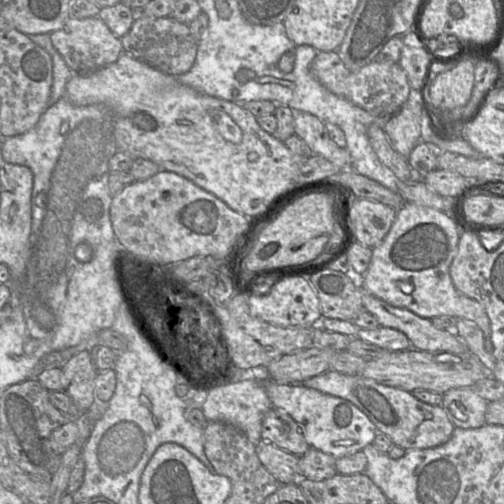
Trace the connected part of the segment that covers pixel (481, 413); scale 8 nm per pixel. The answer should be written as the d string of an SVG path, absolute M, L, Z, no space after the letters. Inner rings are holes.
M473 387L454 388L442 394L441 407L457 428L474 429L485 425L487 405Z

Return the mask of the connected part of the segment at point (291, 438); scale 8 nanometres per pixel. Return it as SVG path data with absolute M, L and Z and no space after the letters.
M274 407L263 418L261 439L298 457L310 448L292 417L284 410Z

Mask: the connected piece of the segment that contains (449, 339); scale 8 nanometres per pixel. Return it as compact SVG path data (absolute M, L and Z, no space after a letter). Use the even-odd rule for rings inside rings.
M362 290L363 309L377 319L379 326L404 333L411 348L424 352L467 353L464 341L447 330L437 329L430 319L422 318L405 308L391 306Z

